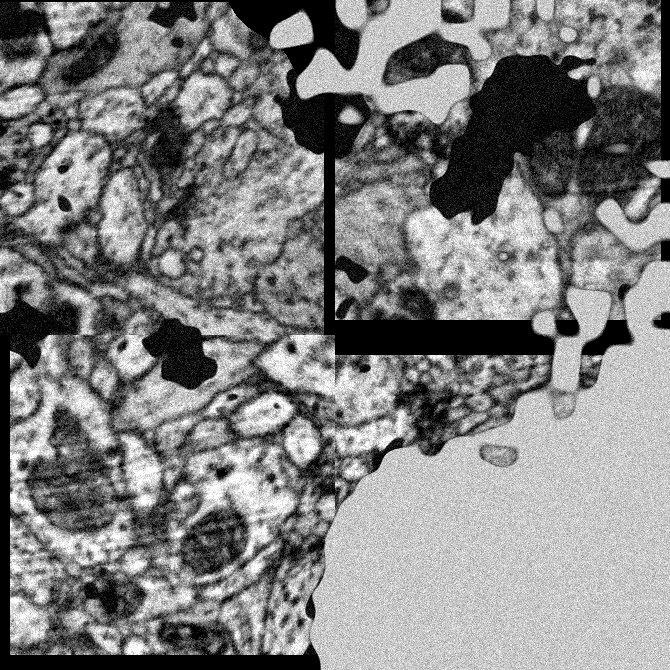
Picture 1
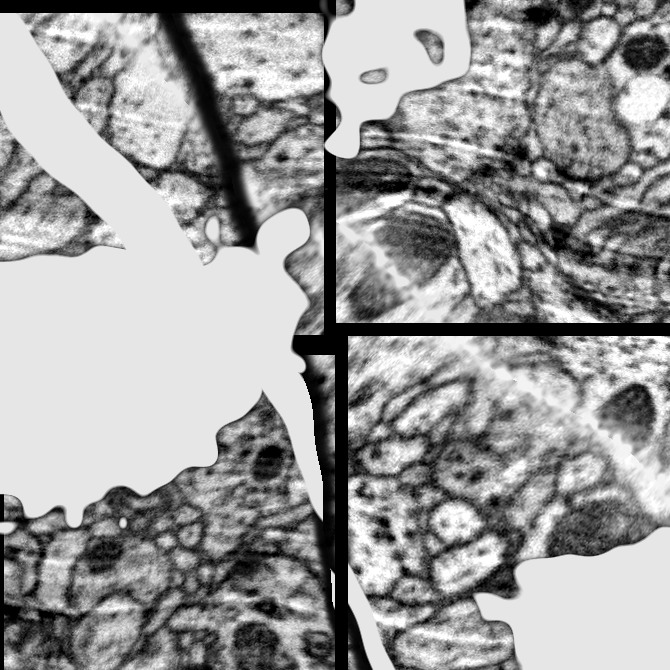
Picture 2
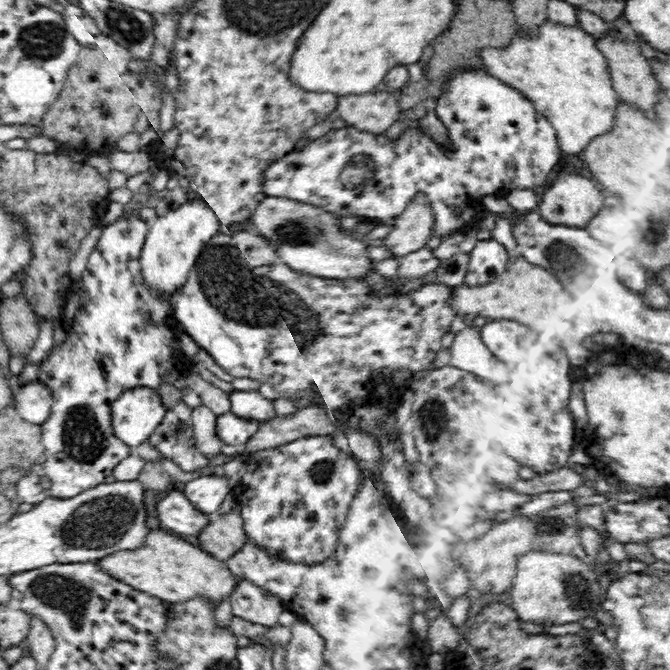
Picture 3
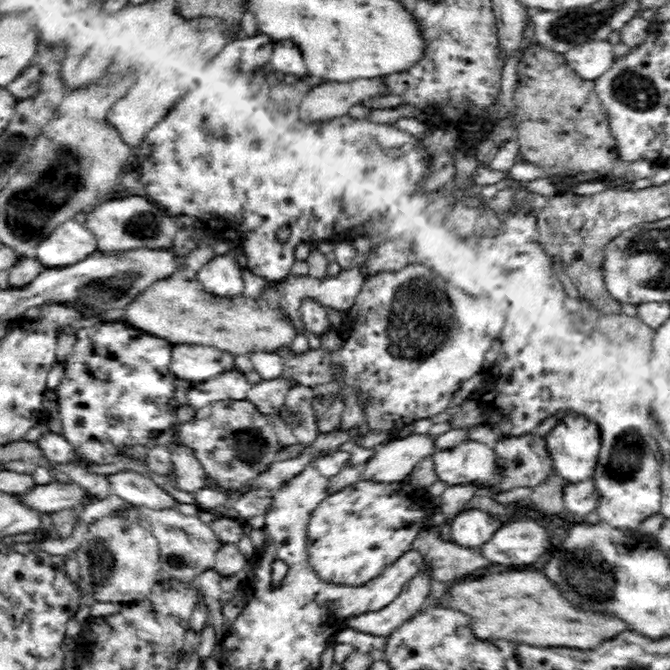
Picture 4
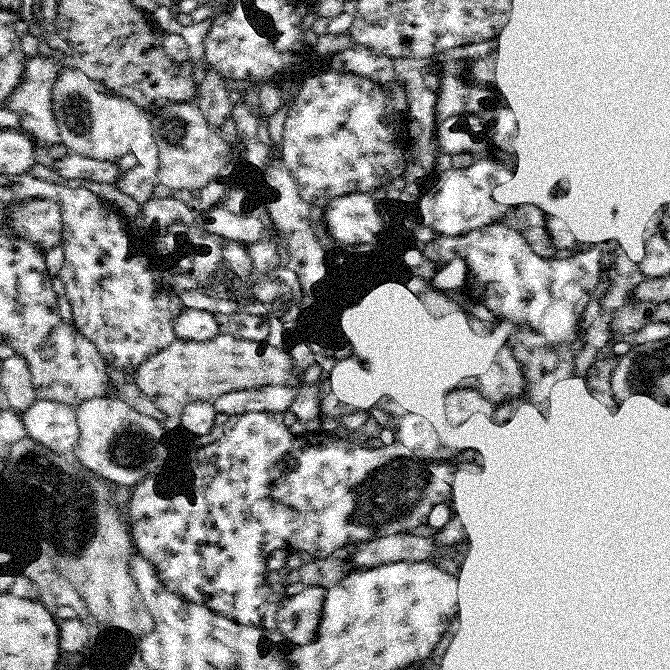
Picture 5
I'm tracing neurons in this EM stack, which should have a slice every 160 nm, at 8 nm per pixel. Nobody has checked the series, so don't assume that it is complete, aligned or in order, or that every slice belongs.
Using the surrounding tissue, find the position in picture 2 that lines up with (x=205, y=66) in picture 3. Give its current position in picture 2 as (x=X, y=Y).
(x=495, y=32)

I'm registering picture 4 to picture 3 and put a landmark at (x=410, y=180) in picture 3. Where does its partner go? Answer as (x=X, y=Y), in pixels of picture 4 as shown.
(x=302, y=185)

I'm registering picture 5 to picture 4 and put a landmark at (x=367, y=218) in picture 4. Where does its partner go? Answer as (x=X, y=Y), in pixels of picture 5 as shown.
(x=351, y=446)

